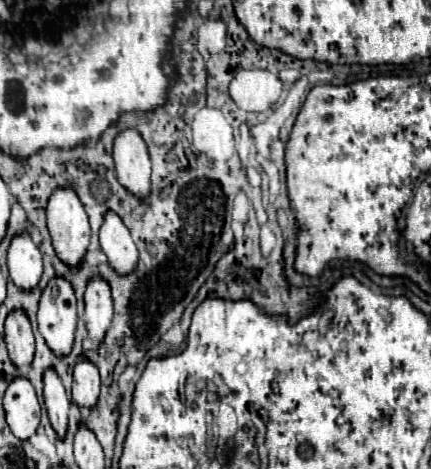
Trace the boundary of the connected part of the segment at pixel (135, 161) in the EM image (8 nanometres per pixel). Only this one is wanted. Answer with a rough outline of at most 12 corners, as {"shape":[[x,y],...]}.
{"shape":[[123,129],[113,143],[119,183],[149,195],[151,163],[137,129]]}

